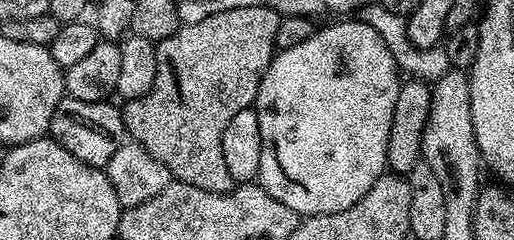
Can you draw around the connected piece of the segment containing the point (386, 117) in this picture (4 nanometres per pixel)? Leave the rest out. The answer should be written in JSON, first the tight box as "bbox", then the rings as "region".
{"bbox":[255,17,403,215],"region":[[[349,17],[346,23],[333,23],[330,27],[314,30],[307,41],[300,45],[294,45],[292,49],[283,49],[274,54],[273,59],[267,65],[263,73],[263,81],[259,81],[259,93],[255,110],[259,117],[259,137],[263,141],[263,153],[259,153],[259,183],[265,188],[275,201],[283,201],[290,209],[295,209],[298,215],[322,215],[323,213],[339,213],[339,209],[351,209],[355,201],[359,201],[375,185],[380,175],[386,174],[388,157],[388,133],[391,130],[392,114],[395,110],[396,97],[403,84],[396,61],[392,59],[392,53],[384,44],[382,37],[369,25],[362,23],[356,17]]]}

